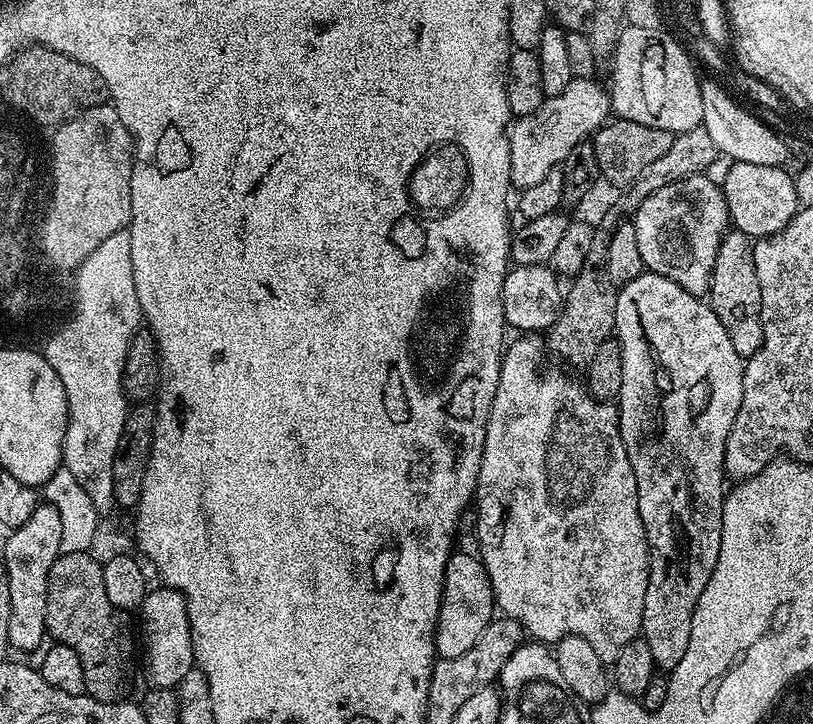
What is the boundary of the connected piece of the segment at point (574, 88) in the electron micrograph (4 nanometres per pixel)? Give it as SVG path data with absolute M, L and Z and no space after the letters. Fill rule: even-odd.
M574 78L561 96L547 97L537 112L509 123L510 178L513 189L529 188L542 182L545 174L563 165L574 146L585 143L609 119L609 89L594 81L592 78Z

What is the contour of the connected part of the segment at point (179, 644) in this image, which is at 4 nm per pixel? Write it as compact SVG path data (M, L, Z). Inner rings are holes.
M167 586L153 587L145 596L138 609L140 624L144 627L142 632L142 668L148 671L148 684L153 688L175 689L176 685L186 678L186 674L194 666L192 659L192 635L190 634L190 618L186 614L184 596L178 590Z

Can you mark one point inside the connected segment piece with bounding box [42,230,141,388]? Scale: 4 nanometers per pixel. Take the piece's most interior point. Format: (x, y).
(105, 308)

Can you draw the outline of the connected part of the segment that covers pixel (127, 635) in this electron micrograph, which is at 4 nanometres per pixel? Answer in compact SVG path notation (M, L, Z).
M87 551L61 554L50 566L46 626L55 643L70 646L82 658L85 693L98 702L118 704L129 699L136 668L138 672L138 636L132 633L129 613L110 602L102 583L103 569L103 563Z

